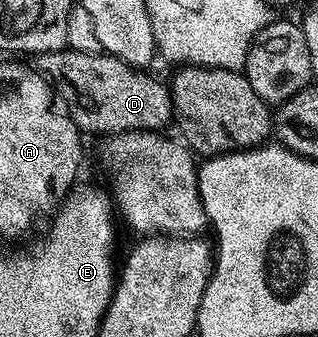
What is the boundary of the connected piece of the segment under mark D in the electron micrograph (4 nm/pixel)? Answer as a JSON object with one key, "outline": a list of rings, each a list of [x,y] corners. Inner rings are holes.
{"outline":[[[69,48],[39,54],[36,62],[38,73],[48,79],[65,113],[78,125],[83,135],[109,136],[123,134],[126,130],[158,132],[166,128],[162,126],[169,122],[171,125],[174,105],[170,87],[165,81],[161,82],[160,79],[146,74],[150,72],[145,69],[129,66],[105,52],[89,54]]]}

